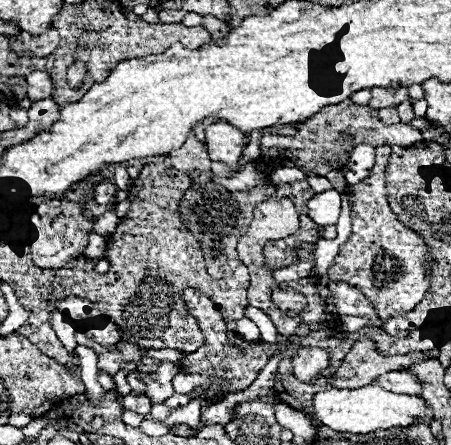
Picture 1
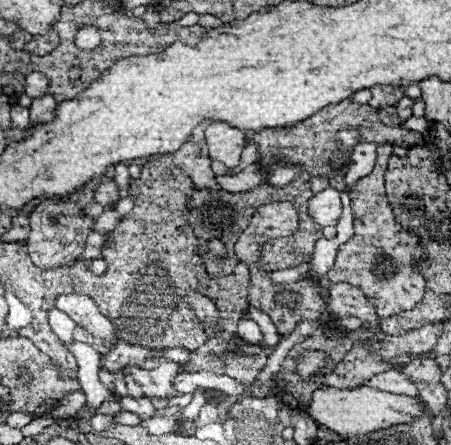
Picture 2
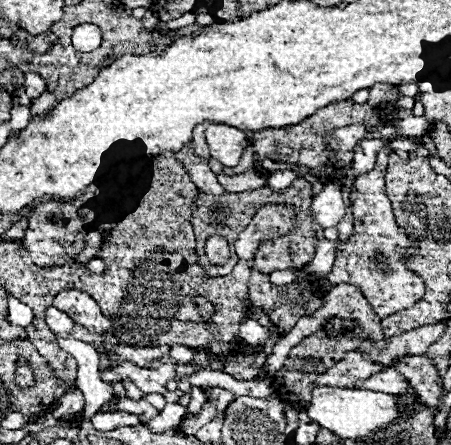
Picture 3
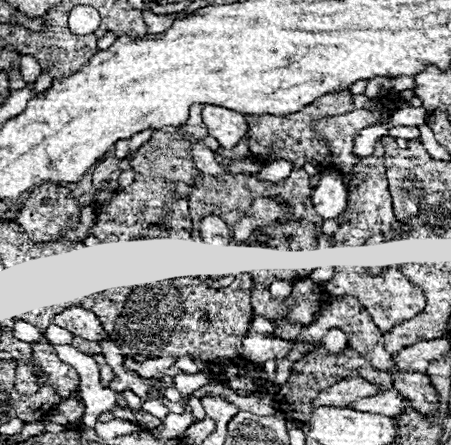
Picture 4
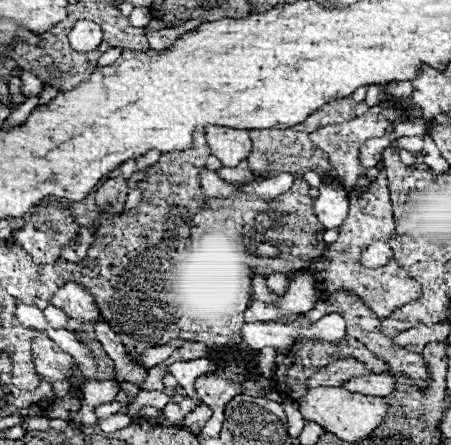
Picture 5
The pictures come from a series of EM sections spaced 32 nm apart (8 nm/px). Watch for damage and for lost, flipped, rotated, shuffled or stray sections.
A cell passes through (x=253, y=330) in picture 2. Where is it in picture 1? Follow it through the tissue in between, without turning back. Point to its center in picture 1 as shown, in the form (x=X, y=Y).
(x=248, y=330)

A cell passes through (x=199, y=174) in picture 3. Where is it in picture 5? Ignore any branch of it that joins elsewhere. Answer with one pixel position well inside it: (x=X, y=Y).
(x=215, y=188)

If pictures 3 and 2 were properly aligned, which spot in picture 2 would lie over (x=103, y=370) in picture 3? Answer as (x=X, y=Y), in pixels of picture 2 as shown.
(x=103, y=370)

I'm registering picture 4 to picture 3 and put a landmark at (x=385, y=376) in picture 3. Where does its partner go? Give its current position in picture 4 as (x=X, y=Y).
(x=388, y=396)

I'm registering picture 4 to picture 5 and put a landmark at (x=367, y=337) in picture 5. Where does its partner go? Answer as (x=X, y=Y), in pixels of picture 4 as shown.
(x=369, y=353)

